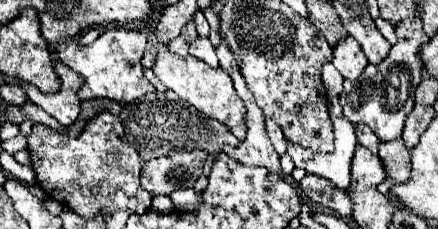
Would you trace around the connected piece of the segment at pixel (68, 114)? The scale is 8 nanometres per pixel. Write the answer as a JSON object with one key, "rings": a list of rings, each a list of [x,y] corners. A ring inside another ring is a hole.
{"rings":[[[61,61],[55,64],[57,75],[61,77],[61,89],[57,93],[45,95],[41,93],[35,85],[19,81],[19,87],[27,93],[27,97],[37,103],[41,109],[45,109],[51,117],[55,117],[61,125],[73,125],[79,111],[81,111],[81,101],[77,97],[79,87],[83,85],[83,77],[79,73],[75,73],[73,69],[69,69],[67,65],[63,65]]]}

